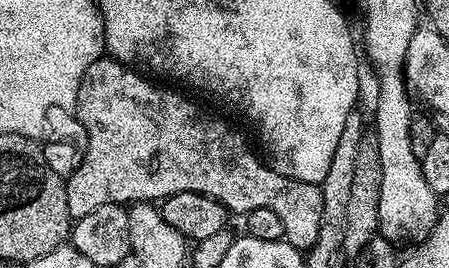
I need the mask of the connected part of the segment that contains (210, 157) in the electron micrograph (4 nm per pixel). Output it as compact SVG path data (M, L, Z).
M100 58L85 70L77 90L77 115L85 126L87 149L81 166L66 177L67 205L72 221L93 214L97 206L121 204L130 206L140 202L162 202L166 196L182 192L200 192L227 209L228 213L246 214L253 210L273 210L281 218L283 239L294 248L306 250L317 242L323 221L323 190L310 184L283 176L270 163L258 160L251 153L247 140L235 128L230 128L215 116L206 116L191 100L186 100L174 87L154 88L146 75L119 60Z

